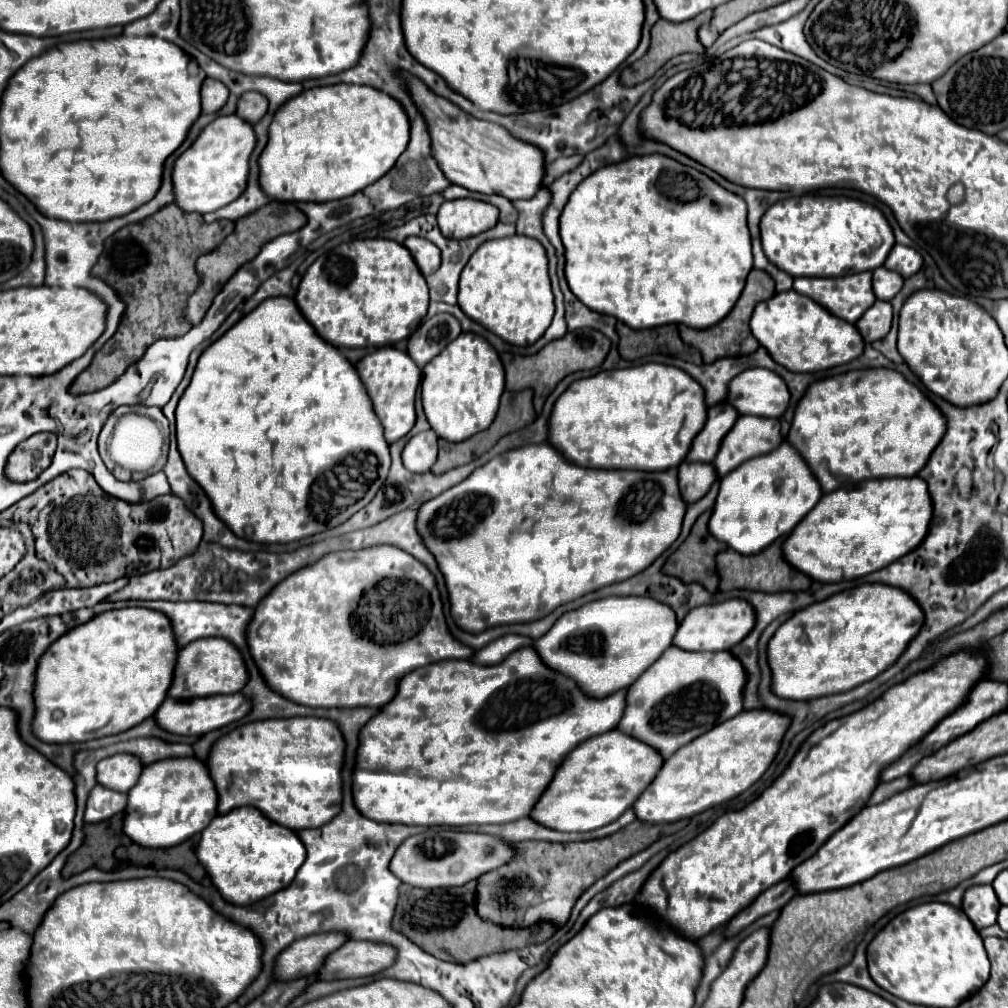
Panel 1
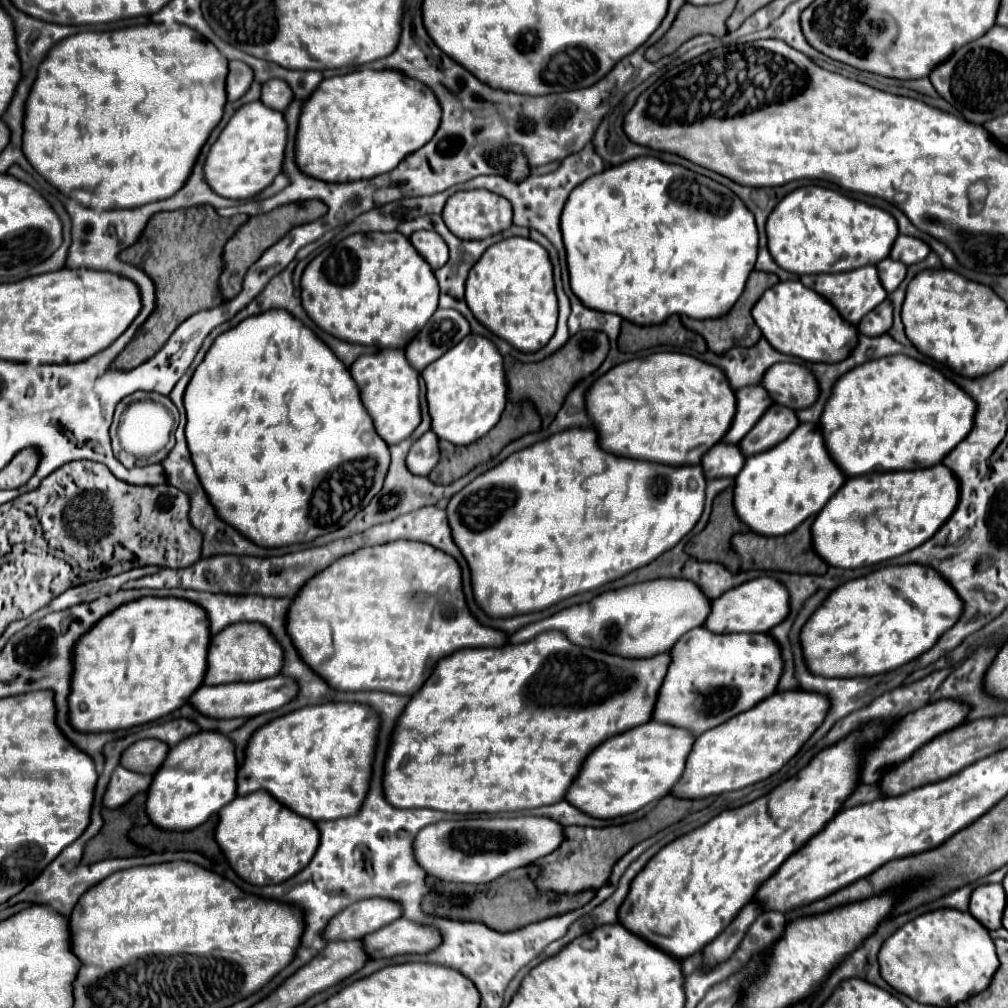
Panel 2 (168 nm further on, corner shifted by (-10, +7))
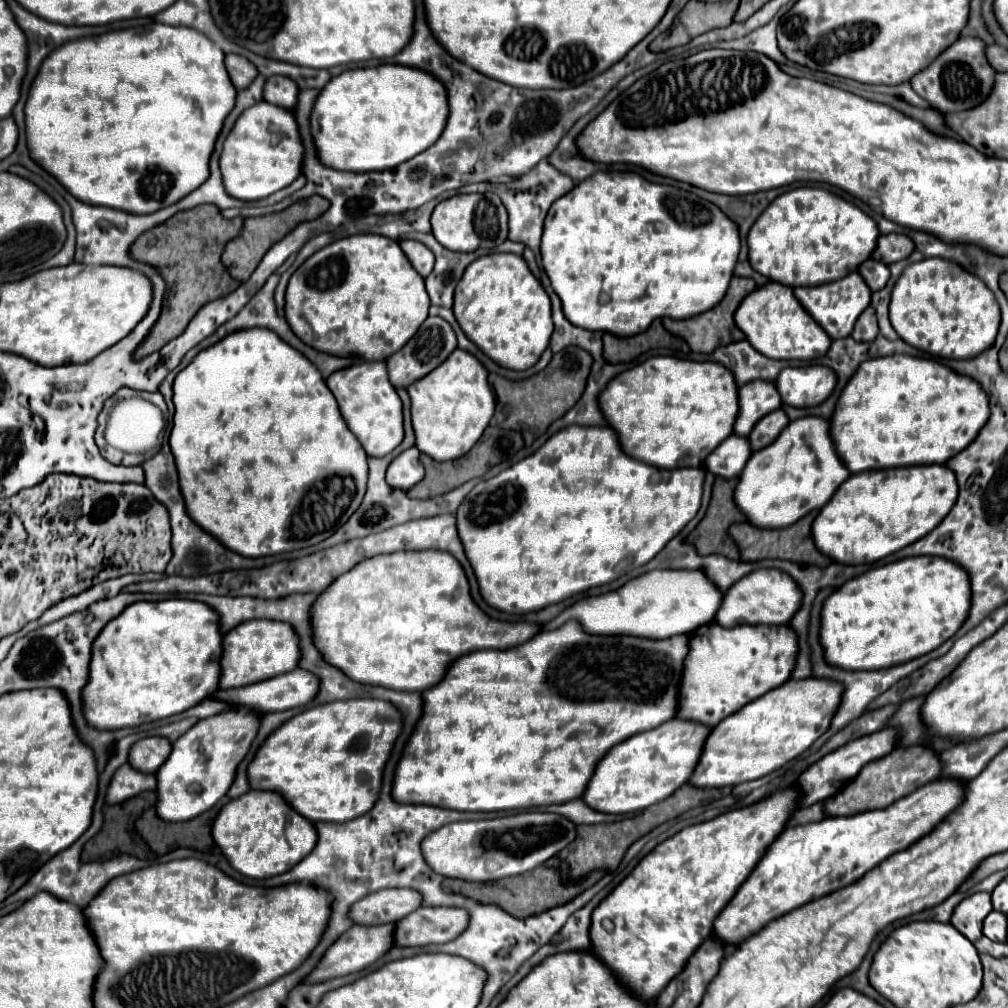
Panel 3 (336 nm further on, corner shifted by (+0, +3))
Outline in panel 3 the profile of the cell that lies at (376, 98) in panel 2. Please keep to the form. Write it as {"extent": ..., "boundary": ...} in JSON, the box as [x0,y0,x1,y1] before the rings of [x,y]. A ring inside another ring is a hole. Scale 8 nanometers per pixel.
{"extent":[311,65,447,171],"boundary":[[[377,65],[345,71],[319,93],[311,133],[319,159],[339,171],[385,171],[429,149],[447,125],[447,89],[427,71],[403,65]]]}

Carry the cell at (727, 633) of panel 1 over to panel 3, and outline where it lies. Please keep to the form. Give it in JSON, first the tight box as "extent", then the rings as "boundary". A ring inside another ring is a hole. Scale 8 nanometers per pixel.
{"extent":[715,569,801,627],"boundary":[[[759,569],[755,573],[749,573],[743,577],[743,581],[737,581],[727,593],[721,603],[721,609],[715,615],[715,621],[723,627],[733,625],[785,625],[793,619],[797,609],[801,607],[801,589],[795,585],[793,577],[789,573],[783,573],[779,569]]]}

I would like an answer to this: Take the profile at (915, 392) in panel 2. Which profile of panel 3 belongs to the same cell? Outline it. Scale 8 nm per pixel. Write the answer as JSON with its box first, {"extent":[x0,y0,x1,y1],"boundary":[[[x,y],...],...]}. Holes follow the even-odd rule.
{"extent":[831,353,989,473],"boundary":[[[895,353],[859,365],[855,377],[851,377],[837,401],[831,417],[831,433],[847,469],[851,473],[861,473],[887,467],[947,463],[979,435],[989,415],[989,397],[975,379],[959,375],[933,359]]]}

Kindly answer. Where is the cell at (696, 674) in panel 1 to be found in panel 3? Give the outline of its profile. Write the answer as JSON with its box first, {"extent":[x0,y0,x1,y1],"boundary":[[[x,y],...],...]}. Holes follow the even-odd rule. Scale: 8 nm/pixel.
{"extent":[677,621,799,727],"boundary":[[[711,621],[691,633],[689,647],[677,717],[709,727],[715,727],[743,705],[783,685],[791,677],[799,653],[797,633],[791,625],[737,625],[727,629]]]}

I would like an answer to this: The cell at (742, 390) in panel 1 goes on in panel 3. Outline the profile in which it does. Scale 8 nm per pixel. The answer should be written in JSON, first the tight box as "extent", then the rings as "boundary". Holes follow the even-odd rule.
{"extent":[777,367,837,407],"boundary":[[[787,367],[777,377],[777,387],[783,403],[791,407],[815,407],[821,405],[835,389],[837,377],[831,367]]]}

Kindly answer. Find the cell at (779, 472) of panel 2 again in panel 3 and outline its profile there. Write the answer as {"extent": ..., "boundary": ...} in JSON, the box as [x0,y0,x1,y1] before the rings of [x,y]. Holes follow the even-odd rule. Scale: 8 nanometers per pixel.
{"extent":[735,417,851,529],"boundary":[[[801,417],[791,421],[787,429],[783,429],[783,433],[775,439],[775,443],[751,455],[735,489],[735,503],[747,515],[747,519],[757,527],[767,527],[767,529],[787,527],[799,521],[801,517],[805,517],[809,511],[821,509],[849,475],[851,475],[849,469],[843,465],[841,457],[835,451],[829,419]]]}

